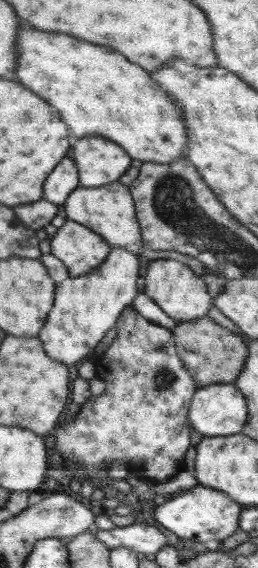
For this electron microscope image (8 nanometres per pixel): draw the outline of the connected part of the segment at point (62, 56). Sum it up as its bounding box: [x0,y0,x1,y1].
[18,28,188,164]

